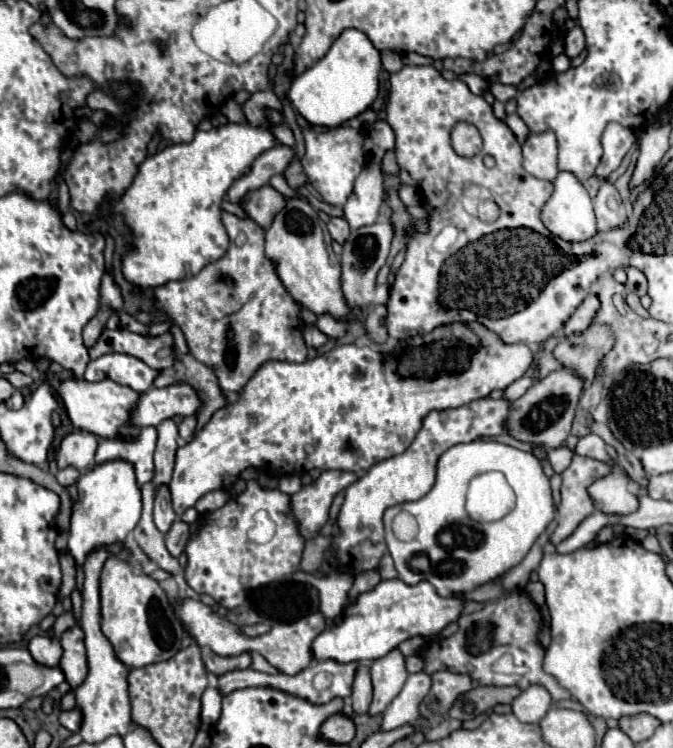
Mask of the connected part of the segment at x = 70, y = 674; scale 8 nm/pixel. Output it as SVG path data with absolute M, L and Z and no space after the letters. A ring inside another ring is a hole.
M81 626L67 628L61 634L61 646L63 646L63 656L61 656L61 670L65 672L65 680L77 688L87 674L87 658L85 658L85 644L83 644L83 630Z

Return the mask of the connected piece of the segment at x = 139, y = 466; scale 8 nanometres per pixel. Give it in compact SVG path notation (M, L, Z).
M153 426L139 428L131 436L115 436L111 440L105 440L99 444L95 462L107 462L113 458L125 458L133 462L137 482L145 484L153 480L155 464L153 464L153 452L155 452L155 442L157 442L157 430Z

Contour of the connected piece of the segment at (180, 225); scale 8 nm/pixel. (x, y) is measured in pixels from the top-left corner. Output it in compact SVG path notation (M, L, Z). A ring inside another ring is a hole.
M265 110L267 126L223 124L211 130L197 130L189 144L171 144L149 156L139 174L113 204L131 228L133 246L123 256L123 274L141 288L155 288L169 280L195 276L209 258L221 258L229 248L229 236L221 226L221 200L233 178L245 174L251 162L265 150L277 146L271 128L283 124L279 110Z

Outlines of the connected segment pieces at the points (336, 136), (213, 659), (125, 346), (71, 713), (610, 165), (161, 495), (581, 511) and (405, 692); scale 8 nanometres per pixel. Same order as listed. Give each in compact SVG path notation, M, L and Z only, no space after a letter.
M337 126L327 132L305 130L303 138L305 138L305 156L301 158L301 166L307 180L311 180L311 186L319 192L319 196L325 202L343 206L349 194L353 192L353 182L357 174L367 164L367 156L363 152L363 142L365 142L363 132L353 130L351 126Z
M205 650L203 662L205 662L205 666L211 674L221 676L221 674L227 674L227 672L233 672L233 670L249 668L251 666L251 656L247 652L237 654L237 656L219 656L219 654L213 654L211 650Z
M105 328L101 338L93 348L89 348L91 358L99 358L109 352L125 352L129 356L141 358L147 366L153 366L155 370L167 370L173 366L173 336L161 334L161 336L141 336L127 328Z
M75 706L73 710L61 710L61 714L59 714L59 722L61 722L67 730L71 730L71 732L77 732L77 730L79 730L81 718L83 718L83 714L81 714L81 710L79 710L77 706Z
M611 122L601 136L603 158L601 158L601 164L595 170L595 176L607 178L615 168L619 168L623 156L631 150L631 146L635 142L637 142L637 136L631 128L625 128L617 122Z
M161 486L155 494L155 510L153 510L153 520L155 526L165 534L169 530L169 526L173 524L173 520L177 520L177 514L171 506L171 494L169 494L169 486Z
M575 454L571 466L561 474L561 504L557 506L557 528L551 534L553 544L565 540L581 520L595 512L595 504L587 490L595 480L609 476L611 470L613 466L607 462Z
M417 672L409 674L401 692L393 698L393 702L383 712L381 730L393 730L403 724L411 724L419 718L419 706L431 688L431 674Z

